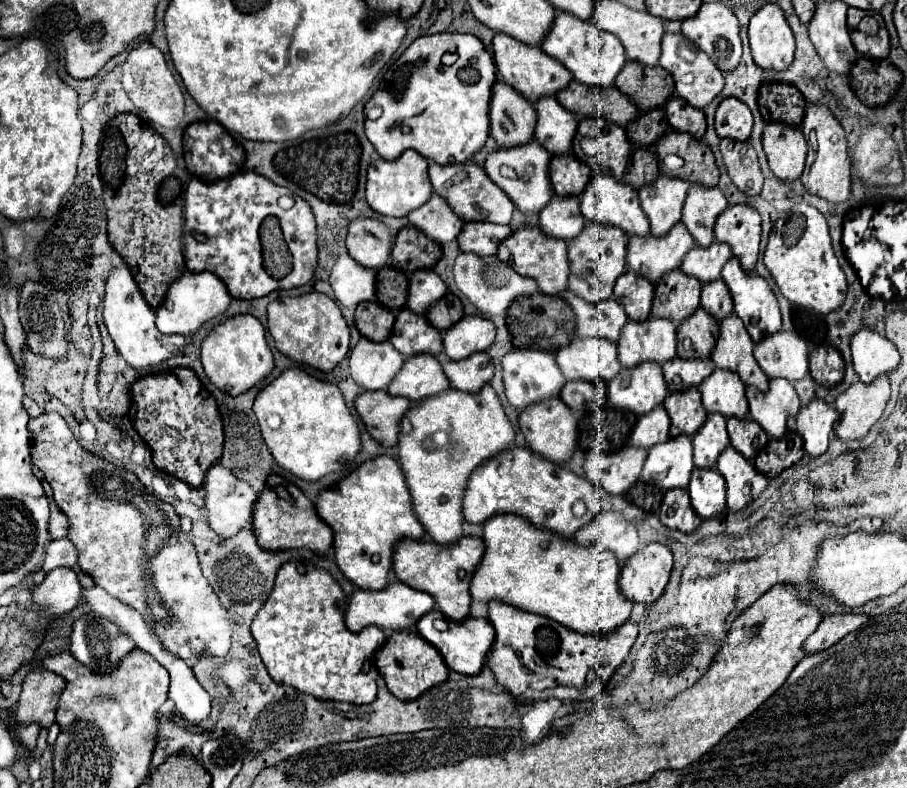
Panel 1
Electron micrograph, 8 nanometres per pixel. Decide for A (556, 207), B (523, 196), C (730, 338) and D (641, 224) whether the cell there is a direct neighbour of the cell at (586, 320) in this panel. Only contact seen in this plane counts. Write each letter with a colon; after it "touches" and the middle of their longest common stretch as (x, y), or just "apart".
A: apart
B: apart
C: apart
D: apart

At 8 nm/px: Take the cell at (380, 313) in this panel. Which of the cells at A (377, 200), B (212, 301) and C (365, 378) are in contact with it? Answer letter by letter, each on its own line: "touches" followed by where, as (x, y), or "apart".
A: apart
B: apart
C: touches (374, 341)

